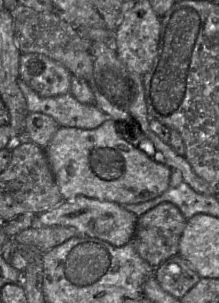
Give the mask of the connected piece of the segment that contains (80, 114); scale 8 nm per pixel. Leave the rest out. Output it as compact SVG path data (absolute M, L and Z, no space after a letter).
M18 79L29 113L51 116L59 127L94 129L111 119L94 104L79 102L70 92L54 97L41 97L23 80Z

